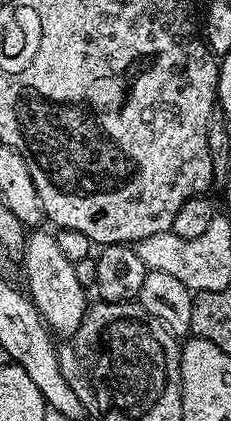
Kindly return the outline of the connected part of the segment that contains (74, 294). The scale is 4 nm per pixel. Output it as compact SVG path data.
M46 229L31 230L26 236L25 245L22 246L20 262L22 271L26 274L25 290L42 322L55 336L74 335L76 329L80 329L88 310L88 291L80 285L80 280L76 278L74 263L64 257L55 236L51 232L46 232Z

